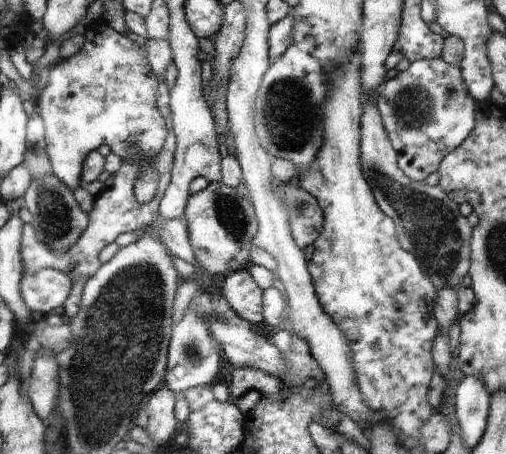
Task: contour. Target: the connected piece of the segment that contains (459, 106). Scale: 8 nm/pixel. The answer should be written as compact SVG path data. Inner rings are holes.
M441 58L422 59L411 63L406 71L396 72L390 82L379 88L375 107L381 113L386 134L397 153L397 165L409 179L426 182L431 173L439 169L442 159L455 151L477 127L475 100L465 84L459 67L446 64Z

